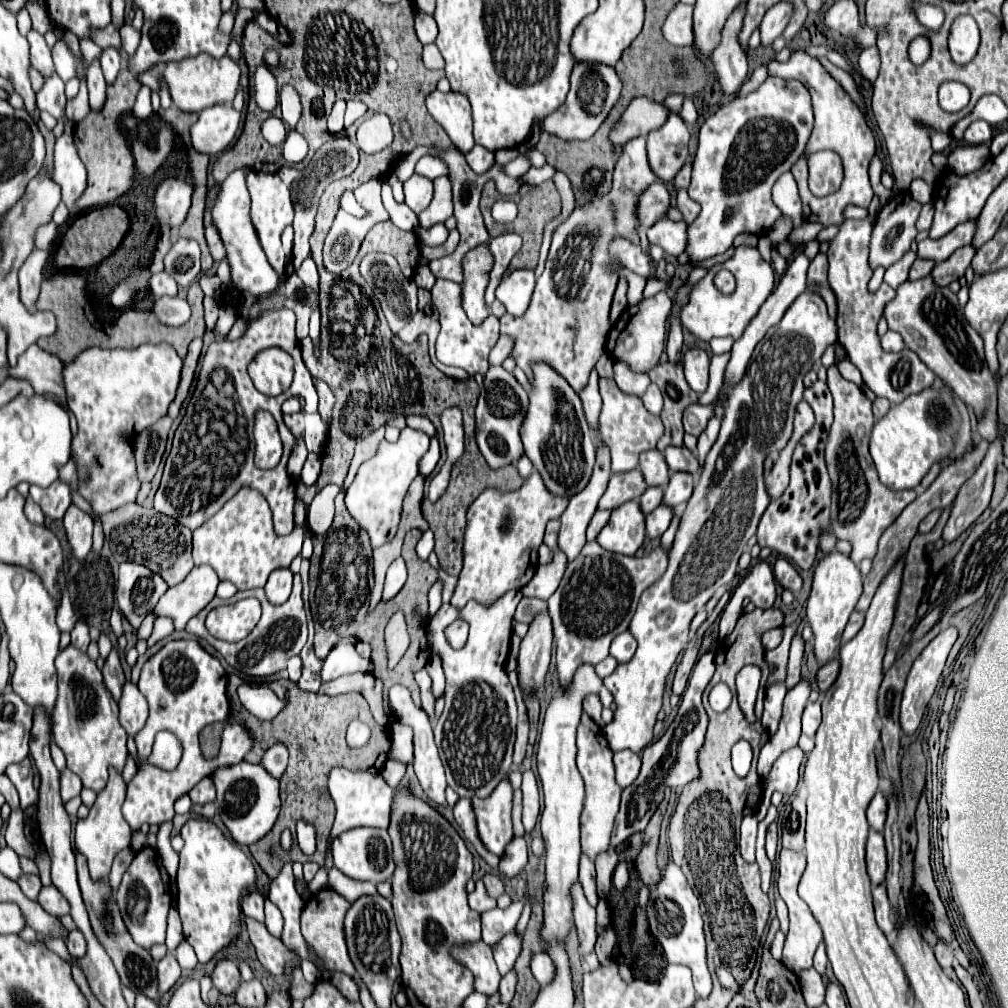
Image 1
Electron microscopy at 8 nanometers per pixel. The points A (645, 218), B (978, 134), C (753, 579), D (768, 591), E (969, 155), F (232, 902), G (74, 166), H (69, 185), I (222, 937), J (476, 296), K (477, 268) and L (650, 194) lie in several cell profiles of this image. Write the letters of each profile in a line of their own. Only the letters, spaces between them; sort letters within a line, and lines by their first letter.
A L
B
C D
E
F I
G H
J K

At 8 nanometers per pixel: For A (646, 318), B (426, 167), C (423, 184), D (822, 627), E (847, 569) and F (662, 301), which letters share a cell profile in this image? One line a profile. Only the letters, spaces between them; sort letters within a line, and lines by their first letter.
A F
B
C
D E

